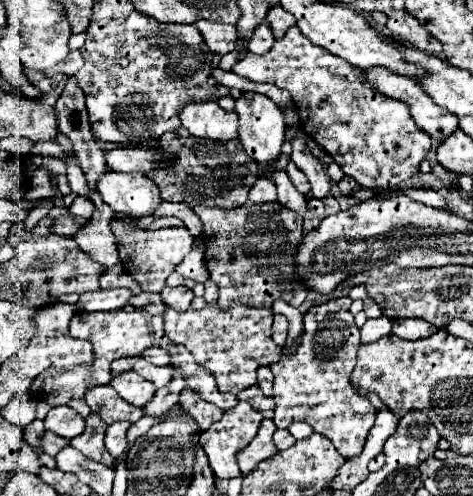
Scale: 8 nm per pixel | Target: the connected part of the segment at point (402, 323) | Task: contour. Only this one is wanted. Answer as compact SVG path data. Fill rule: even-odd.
M404 318L393 320L392 333L406 340L416 340L422 336L431 336L438 328L420 318Z

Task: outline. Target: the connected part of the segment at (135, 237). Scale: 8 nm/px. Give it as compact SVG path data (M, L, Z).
M128 228L124 236L118 238L118 254L124 270L140 284L144 292L160 292L166 286L166 278L182 262L182 258L192 250L194 236L186 228L162 228L162 230L140 230Z

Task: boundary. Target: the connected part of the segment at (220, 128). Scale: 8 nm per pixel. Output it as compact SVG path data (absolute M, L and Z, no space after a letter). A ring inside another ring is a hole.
M194 102L184 106L180 112L182 126L196 138L228 142L238 138L238 118L236 112L226 112L218 102Z

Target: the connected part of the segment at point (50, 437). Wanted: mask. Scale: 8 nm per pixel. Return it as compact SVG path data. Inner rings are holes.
M46 432L46 434L42 434L42 438L40 438L40 448L42 448L42 452L46 452L46 454L50 454L50 456L56 456L64 446L68 446L70 444L70 440L66 440L66 438L60 438L60 436L56 436L56 434L52 434L52 432Z

